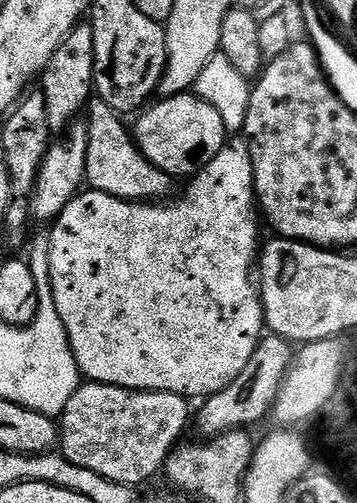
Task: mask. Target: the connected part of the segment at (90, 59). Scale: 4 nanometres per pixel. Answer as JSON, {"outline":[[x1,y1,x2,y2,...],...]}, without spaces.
{"outline":[[82,22,70,32,68,38,57,48,40,77,40,90,46,99,48,126,51,133,65,133,71,123,77,121,83,115,87,105,91,103,92,93,95,91,94,66,93,28,89,23]]}

